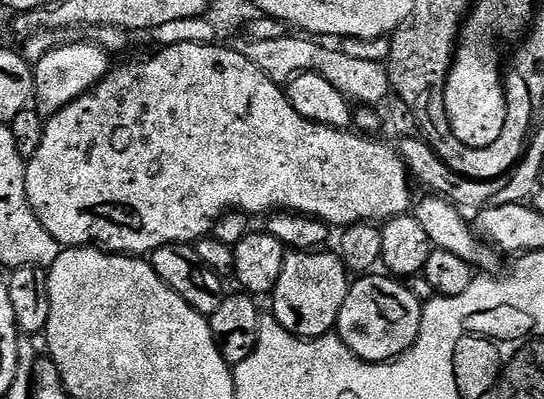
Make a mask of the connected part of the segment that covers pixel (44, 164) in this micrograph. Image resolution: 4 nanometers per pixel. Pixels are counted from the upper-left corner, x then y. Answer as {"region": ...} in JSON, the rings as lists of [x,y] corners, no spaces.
{"region":[[[181,43],[155,50],[156,53],[151,59],[126,63],[123,67],[115,66],[92,90],[76,101],[64,105],[64,109],[46,119],[40,149],[36,149],[36,153],[26,165],[26,196],[40,225],[44,225],[44,229],[48,229],[48,233],[52,233],[54,240],[63,248],[97,245],[119,255],[146,257],[151,251],[164,245],[193,245],[199,239],[207,238],[219,219],[228,211],[240,211],[251,217],[293,213],[318,219],[334,229],[345,229],[354,223],[394,219],[397,215],[405,215],[411,210],[410,175],[406,172],[401,157],[392,148],[377,143],[374,137],[367,137],[350,129],[320,125],[300,117],[300,113],[296,113],[296,109],[292,109],[292,105],[287,101],[285,90],[264,77],[264,73],[260,73],[260,69],[256,69],[256,65],[248,61],[248,57],[229,46],[218,46]]]}

